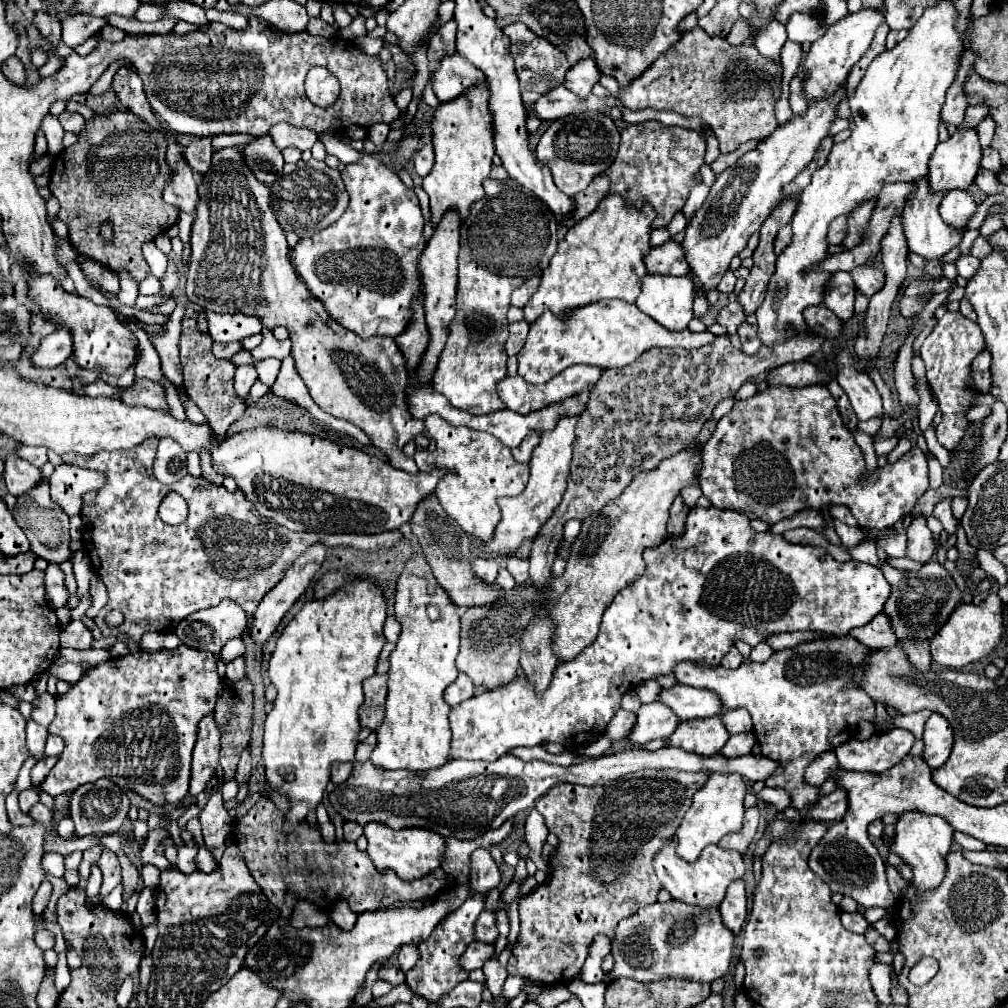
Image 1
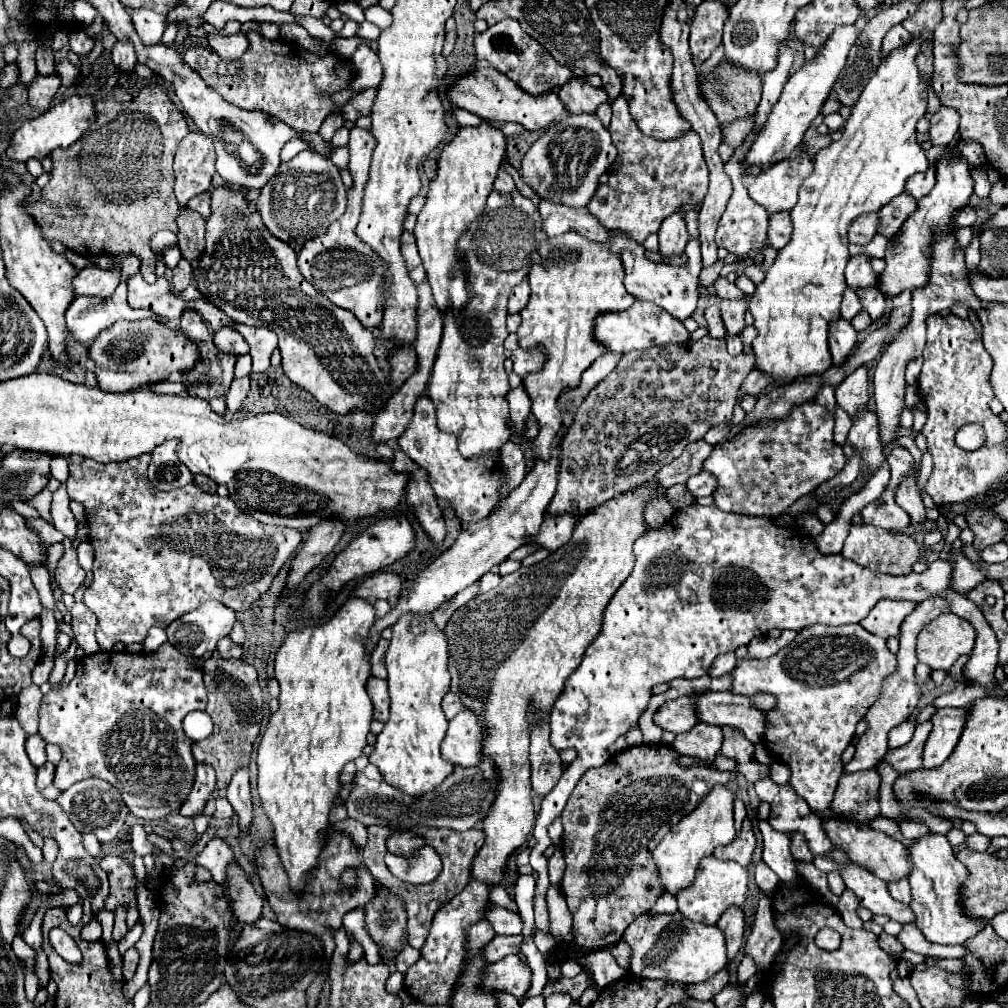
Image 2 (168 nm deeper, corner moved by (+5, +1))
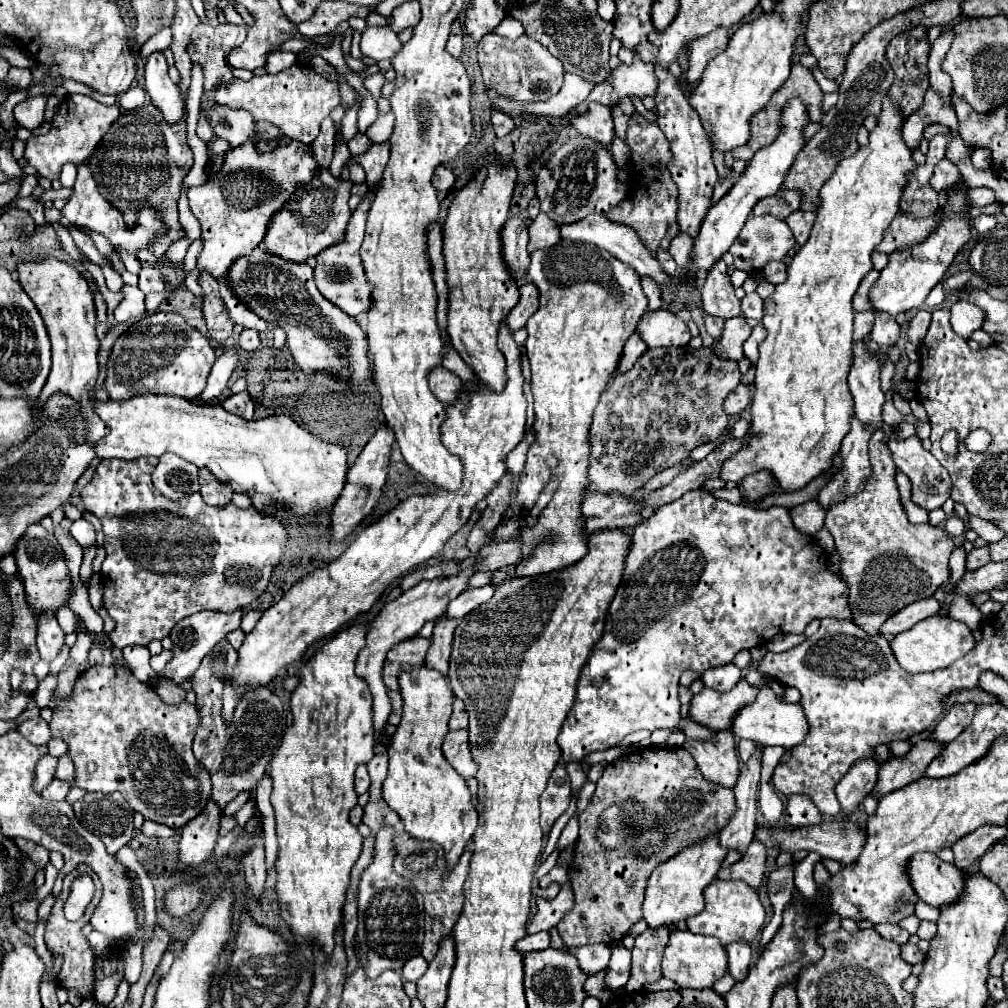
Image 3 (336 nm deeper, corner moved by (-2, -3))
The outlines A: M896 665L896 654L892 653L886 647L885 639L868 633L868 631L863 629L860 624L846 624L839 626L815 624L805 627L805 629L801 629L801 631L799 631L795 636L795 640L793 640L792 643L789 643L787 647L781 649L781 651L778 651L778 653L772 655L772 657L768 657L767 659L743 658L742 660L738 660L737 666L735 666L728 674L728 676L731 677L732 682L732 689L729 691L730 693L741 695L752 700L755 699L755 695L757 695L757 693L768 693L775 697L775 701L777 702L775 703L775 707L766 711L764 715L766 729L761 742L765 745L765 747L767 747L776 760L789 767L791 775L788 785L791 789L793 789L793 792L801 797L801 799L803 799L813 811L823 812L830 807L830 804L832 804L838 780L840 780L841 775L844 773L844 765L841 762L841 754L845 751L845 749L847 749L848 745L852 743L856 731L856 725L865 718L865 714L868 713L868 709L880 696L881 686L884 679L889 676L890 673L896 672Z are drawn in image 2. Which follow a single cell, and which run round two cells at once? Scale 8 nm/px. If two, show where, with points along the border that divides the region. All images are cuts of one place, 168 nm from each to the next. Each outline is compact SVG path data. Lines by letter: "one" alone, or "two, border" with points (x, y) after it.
A: one

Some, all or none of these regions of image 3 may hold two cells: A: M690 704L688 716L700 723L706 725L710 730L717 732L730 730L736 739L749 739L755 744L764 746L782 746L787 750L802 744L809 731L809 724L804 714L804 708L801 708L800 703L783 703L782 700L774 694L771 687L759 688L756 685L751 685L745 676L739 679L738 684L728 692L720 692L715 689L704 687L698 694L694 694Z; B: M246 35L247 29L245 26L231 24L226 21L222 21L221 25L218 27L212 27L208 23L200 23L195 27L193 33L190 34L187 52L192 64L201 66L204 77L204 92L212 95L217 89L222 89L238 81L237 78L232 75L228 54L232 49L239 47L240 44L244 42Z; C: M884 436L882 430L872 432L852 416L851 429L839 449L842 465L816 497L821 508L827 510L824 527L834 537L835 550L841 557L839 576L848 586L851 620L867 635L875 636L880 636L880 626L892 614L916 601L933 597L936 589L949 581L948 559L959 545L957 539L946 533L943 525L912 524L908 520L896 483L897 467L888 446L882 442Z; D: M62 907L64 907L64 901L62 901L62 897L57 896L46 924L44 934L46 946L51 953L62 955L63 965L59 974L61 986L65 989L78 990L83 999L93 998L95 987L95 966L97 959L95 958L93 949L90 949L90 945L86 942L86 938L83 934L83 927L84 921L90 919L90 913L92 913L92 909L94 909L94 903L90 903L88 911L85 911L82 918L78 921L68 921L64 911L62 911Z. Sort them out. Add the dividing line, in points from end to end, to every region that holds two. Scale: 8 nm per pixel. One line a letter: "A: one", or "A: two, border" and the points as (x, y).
A: two, border (760, 688), (755, 698), (732, 719), (731, 727), (728, 729)
B: one
C: two, border (873, 432), (868, 442), (871, 473), (863, 488), (826, 509)
D: one

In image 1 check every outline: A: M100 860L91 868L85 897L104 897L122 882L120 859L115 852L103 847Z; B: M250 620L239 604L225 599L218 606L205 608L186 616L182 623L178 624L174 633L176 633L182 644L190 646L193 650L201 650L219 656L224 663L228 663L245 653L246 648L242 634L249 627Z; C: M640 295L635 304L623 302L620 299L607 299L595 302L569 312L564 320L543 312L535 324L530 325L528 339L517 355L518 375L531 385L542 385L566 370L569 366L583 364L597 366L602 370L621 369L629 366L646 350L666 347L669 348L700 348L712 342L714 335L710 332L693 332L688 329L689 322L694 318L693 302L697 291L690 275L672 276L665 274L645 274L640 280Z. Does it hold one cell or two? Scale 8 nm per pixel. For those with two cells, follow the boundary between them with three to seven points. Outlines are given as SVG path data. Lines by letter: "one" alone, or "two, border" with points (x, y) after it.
A: two, border (97, 865), (102, 876), (99, 888), (100, 896)
B: two, border (241, 637), (232, 637), (221, 648), (219, 655)
C: two, border (634, 305), (669, 329), (687, 329)

